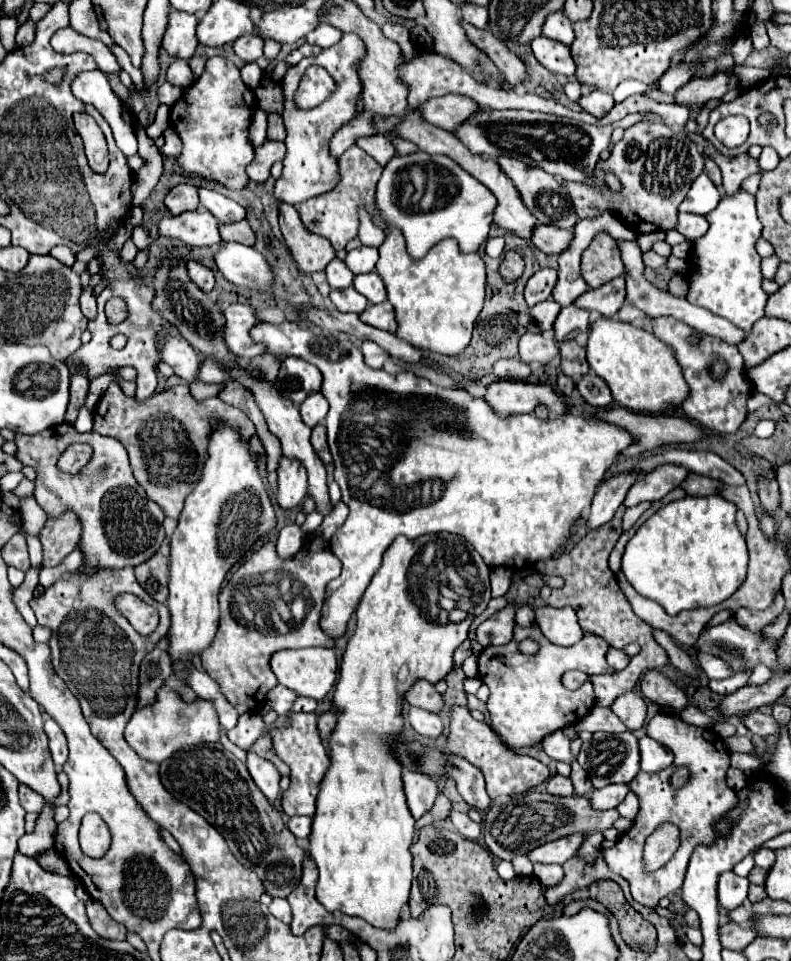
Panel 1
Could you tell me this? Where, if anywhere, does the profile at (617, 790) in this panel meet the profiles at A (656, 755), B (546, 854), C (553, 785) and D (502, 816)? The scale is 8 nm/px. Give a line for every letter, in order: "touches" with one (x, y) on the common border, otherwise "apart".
A: apart
B: apart
C: apart
D: touches (597, 808)

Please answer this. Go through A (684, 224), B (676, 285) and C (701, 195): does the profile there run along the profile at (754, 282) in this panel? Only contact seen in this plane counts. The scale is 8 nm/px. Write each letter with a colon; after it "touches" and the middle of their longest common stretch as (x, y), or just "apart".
A: touches (705, 232)
B: touches (688, 285)
C: touches (715, 206)

